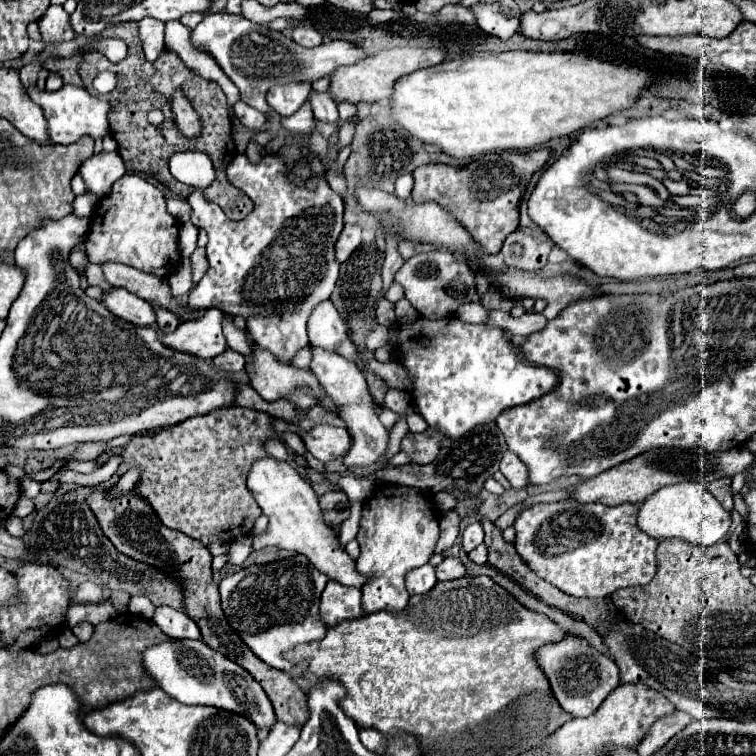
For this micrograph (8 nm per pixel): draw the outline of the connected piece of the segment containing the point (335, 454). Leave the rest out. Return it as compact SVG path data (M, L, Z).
M313 426L311 430L295 428L295 432L301 436L301 440L305 442L307 450L317 460L321 460L323 464L343 456L351 446L351 438L349 438L349 432L345 428Z

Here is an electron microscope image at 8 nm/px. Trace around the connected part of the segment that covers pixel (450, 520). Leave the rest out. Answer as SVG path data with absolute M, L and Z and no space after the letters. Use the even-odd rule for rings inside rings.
M455 510L443 512L439 518L439 526L441 526L441 536L439 536L435 552L443 552L445 548L453 546L457 534L459 534L459 514Z

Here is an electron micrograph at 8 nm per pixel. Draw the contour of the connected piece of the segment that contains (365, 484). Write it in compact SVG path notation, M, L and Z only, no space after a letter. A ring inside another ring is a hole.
M339 476L337 486L349 496L349 502L367 502L373 492L373 482L367 478L353 478L353 476Z

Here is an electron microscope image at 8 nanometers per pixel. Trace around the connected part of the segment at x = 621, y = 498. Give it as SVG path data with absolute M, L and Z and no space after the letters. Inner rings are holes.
M683 448L651 450L651 452L639 454L631 460L627 460L627 462L611 468L609 472L603 472L595 478L589 478L589 480L581 482L579 486L573 488L571 498L577 500L577 502L599 502L599 504L605 504L605 506L619 506L619 504L625 504L625 502L641 504L647 496L655 494L663 486L689 482L689 480L707 484L707 482L723 478L723 476L731 478L731 476L743 472L753 460L755 460L755 454L749 452L747 448L717 452L715 456L707 454L705 450L683 450Z

